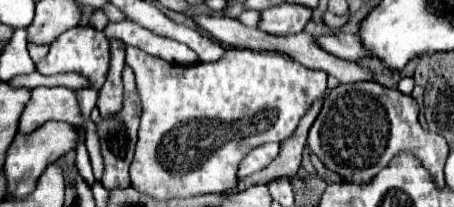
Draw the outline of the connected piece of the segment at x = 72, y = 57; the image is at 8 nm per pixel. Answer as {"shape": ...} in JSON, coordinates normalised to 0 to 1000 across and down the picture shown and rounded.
{"shape":[[[163,126],[159,145],[145,145],[141,164],[132,164],[132,184],[123,184],[110,213],[106,271],[97,290],[88,290],[79,309],[79,329],[88,357],[172,348],[194,377],[203,425],[216,435],[229,406],[229,377],[238,357],[238,300],[242,300],[242,222],[238,222],[238,184],[229,174],[229,155],[220,155],[203,126]]]}

